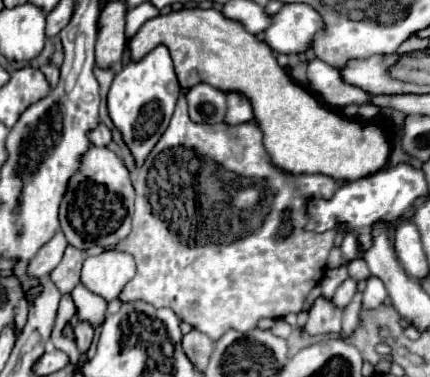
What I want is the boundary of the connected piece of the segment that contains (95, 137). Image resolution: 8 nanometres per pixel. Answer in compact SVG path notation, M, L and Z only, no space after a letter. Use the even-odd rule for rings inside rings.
M99 125L95 131L89 133L89 139L95 147L105 147L111 143L111 129L105 125Z

